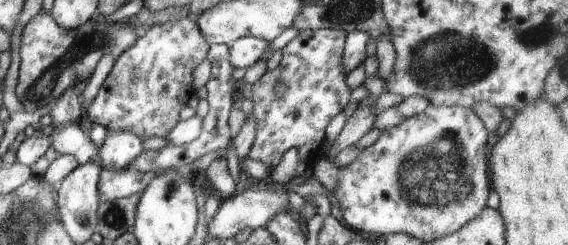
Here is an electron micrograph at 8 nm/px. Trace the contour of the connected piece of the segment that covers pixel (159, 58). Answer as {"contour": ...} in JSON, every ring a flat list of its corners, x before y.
{"contour":[[191,16,184,17,178,22,151,26,146,34,140,36,115,60,98,94,86,108,88,118,93,124,102,124,107,130,131,130,143,141,152,136,166,136,173,126,180,122,180,110,187,105,195,91,194,68,207,57,209,48,208,41,202,36,202,32,198,30,198,25]]}

